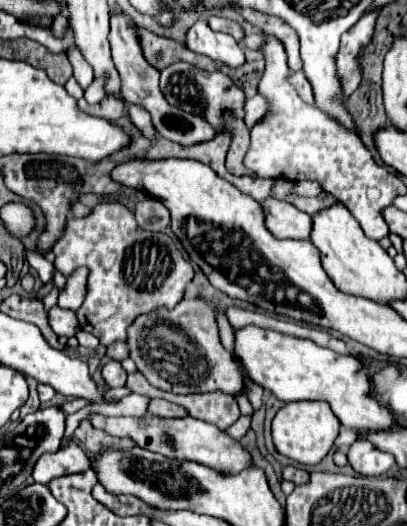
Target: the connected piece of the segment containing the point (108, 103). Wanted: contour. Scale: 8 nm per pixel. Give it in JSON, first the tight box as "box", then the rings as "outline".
{"box":[77,96,125,122],"outline":[[[113,96],[103,98],[103,102],[97,104],[97,106],[87,106],[85,98],[77,100],[77,104],[79,104],[79,108],[83,112],[91,112],[91,116],[101,116],[101,118],[111,120],[111,122],[125,116],[125,104],[121,100],[117,100],[117,98],[113,98]]]}

